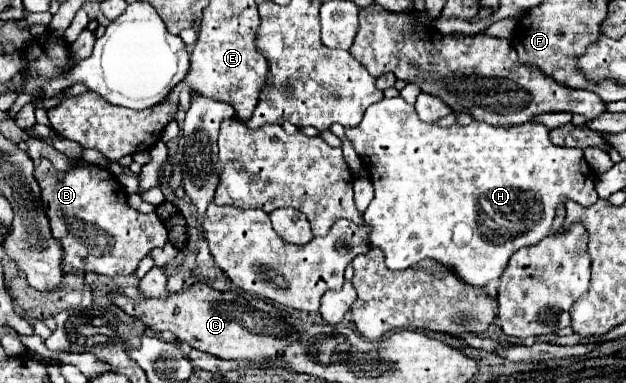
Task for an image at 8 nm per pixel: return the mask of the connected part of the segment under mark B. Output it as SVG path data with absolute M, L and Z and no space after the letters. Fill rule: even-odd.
M39 159L35 165L35 179L41 187L41 201L43 211L47 213L51 233L57 241L63 245L63 261L71 263L73 269L79 271L93 271L99 275L129 275L137 269L139 261L155 247L163 247L167 243L167 229L159 221L157 213L141 215L135 209L127 205L127 193L123 185L117 181L117 177L99 167L99 165L87 165L87 163L75 163L69 171L57 171L51 161Z

